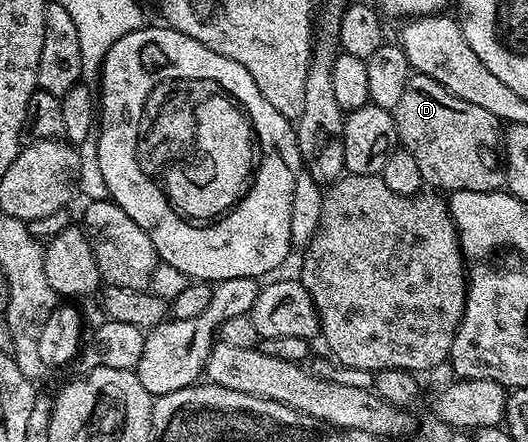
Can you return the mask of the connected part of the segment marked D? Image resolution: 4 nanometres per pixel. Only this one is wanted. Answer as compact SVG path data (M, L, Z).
M414 73L409 79L407 89L403 91L403 97L399 100L399 104L391 113L393 115L393 123L397 129L398 143L404 150L411 152L411 156L415 156L415 164L419 168L419 176L426 187L432 188L437 192L452 192L455 190L491 192L492 190L500 190L506 185L505 168L503 165L503 123L500 118L491 116L491 112L487 112L487 108L479 108L479 104L467 104L467 100L461 100L459 96L447 92L447 88L443 88L443 84L431 80L425 74Z

